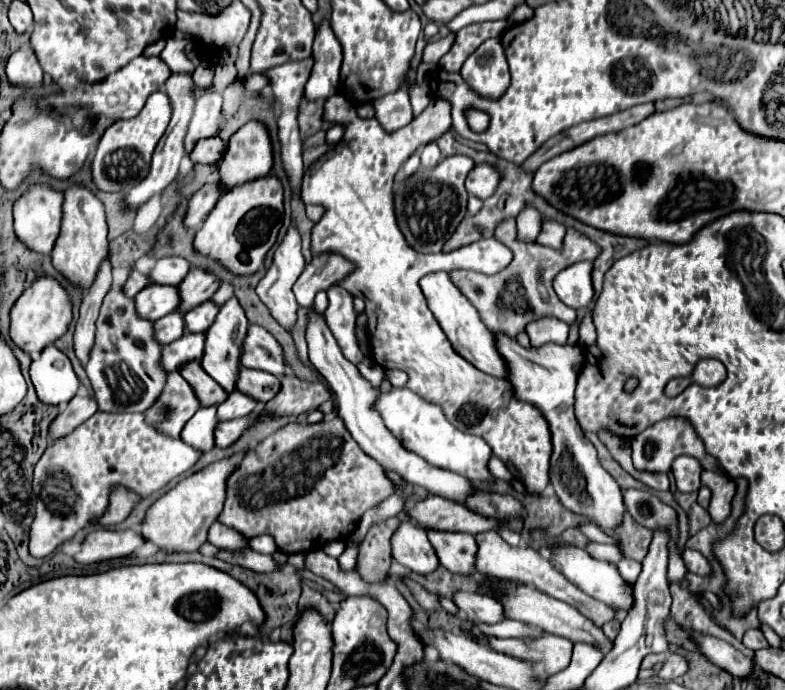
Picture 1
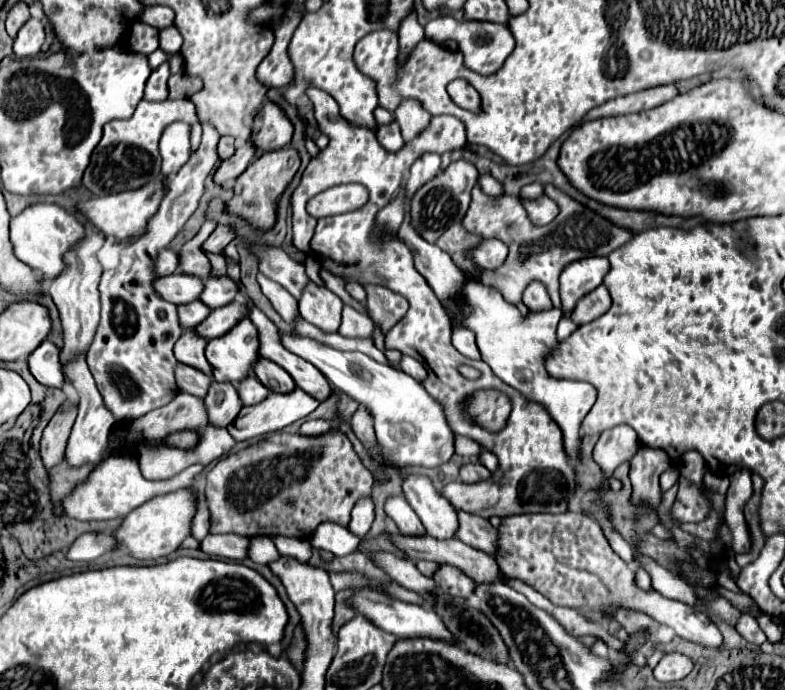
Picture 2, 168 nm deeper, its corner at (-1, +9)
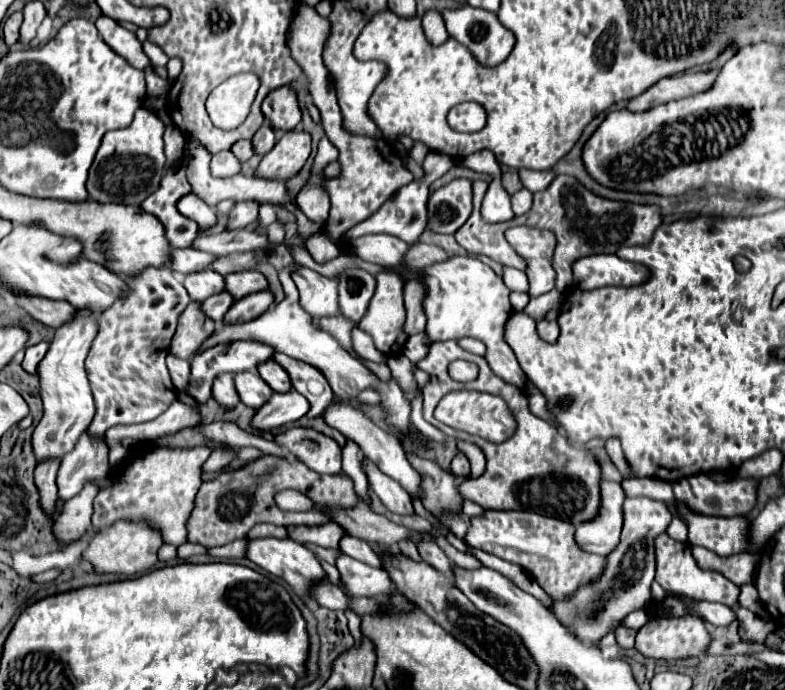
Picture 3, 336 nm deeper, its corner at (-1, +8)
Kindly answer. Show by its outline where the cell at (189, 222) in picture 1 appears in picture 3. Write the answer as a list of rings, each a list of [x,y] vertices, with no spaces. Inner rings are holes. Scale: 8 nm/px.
[[[265,121],[265,123],[261,125],[261,129],[259,129],[259,131],[255,133],[255,137],[253,137],[253,151],[255,151],[255,155],[263,157],[265,153],[271,151],[273,145],[275,145],[275,131],[273,131],[271,125]]]

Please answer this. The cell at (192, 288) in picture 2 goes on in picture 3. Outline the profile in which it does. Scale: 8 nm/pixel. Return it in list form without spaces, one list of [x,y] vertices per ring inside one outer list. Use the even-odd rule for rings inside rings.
[[[205,269],[205,271],[189,273],[183,281],[183,287],[187,289],[191,301],[199,303],[201,299],[207,299],[223,291],[223,277],[211,269]]]

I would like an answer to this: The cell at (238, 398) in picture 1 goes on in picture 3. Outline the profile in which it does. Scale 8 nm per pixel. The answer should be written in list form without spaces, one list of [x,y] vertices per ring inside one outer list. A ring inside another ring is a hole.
[[[257,369],[253,371],[245,371],[245,373],[237,373],[235,375],[235,385],[239,391],[239,397],[245,405],[259,409],[261,405],[265,405],[269,401],[269,397],[273,395],[271,387],[259,377]]]

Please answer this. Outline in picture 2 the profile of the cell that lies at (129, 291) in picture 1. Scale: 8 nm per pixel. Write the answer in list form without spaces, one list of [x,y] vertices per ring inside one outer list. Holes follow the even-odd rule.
[[[161,250],[161,254],[157,256],[157,272],[159,276],[167,276],[167,274],[173,274],[177,270],[177,264],[179,264],[179,254],[173,252],[173,250]]]

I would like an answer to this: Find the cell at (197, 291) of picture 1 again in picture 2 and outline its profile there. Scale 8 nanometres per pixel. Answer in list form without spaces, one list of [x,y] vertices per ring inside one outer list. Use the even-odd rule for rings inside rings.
[[[219,224],[215,228],[215,232],[207,238],[207,242],[203,244],[203,250],[207,252],[215,252],[215,254],[221,254],[225,250],[225,246],[235,238],[235,228],[233,226],[223,226]]]

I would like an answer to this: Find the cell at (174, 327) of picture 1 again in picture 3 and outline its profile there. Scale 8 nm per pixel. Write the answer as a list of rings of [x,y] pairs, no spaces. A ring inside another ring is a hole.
[[[217,293],[211,295],[209,299],[201,301],[201,311],[205,311],[205,315],[209,315],[209,319],[213,319],[215,323],[219,323],[225,315],[225,311],[231,307],[233,299],[229,293]]]

